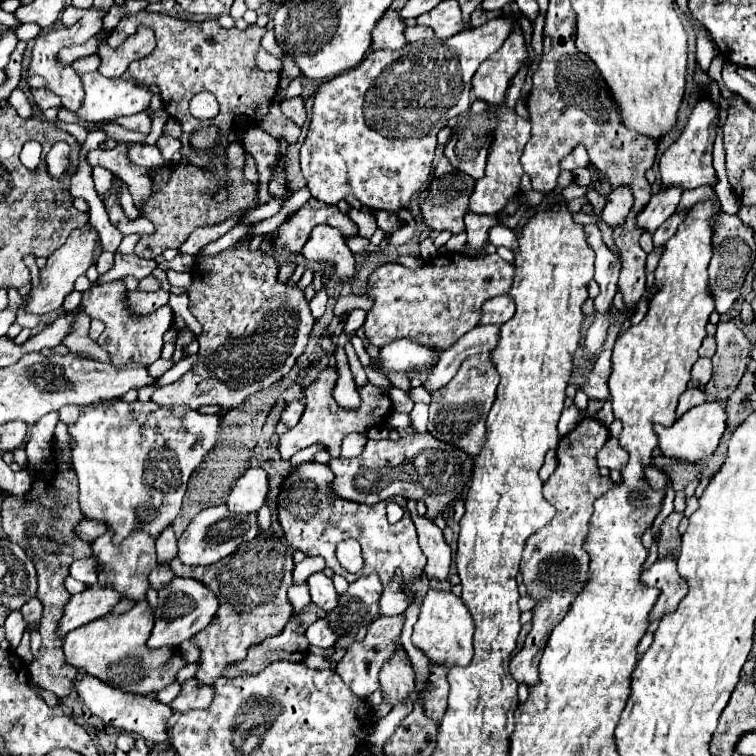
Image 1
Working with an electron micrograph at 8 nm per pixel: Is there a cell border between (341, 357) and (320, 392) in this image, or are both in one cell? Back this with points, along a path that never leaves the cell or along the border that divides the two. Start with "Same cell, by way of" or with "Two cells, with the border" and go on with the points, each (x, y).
Two cells, with the border (336, 369), (338, 380), (332, 391), (332, 397), (340, 407), (349, 410), (358, 409), (361, 405), (359, 388)

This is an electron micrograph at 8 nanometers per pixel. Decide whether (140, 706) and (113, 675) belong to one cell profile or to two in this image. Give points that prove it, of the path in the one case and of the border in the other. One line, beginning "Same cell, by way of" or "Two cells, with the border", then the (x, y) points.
Two cells, with the border (80, 673), (87, 673), (126, 693), (145, 696), (155, 695)

